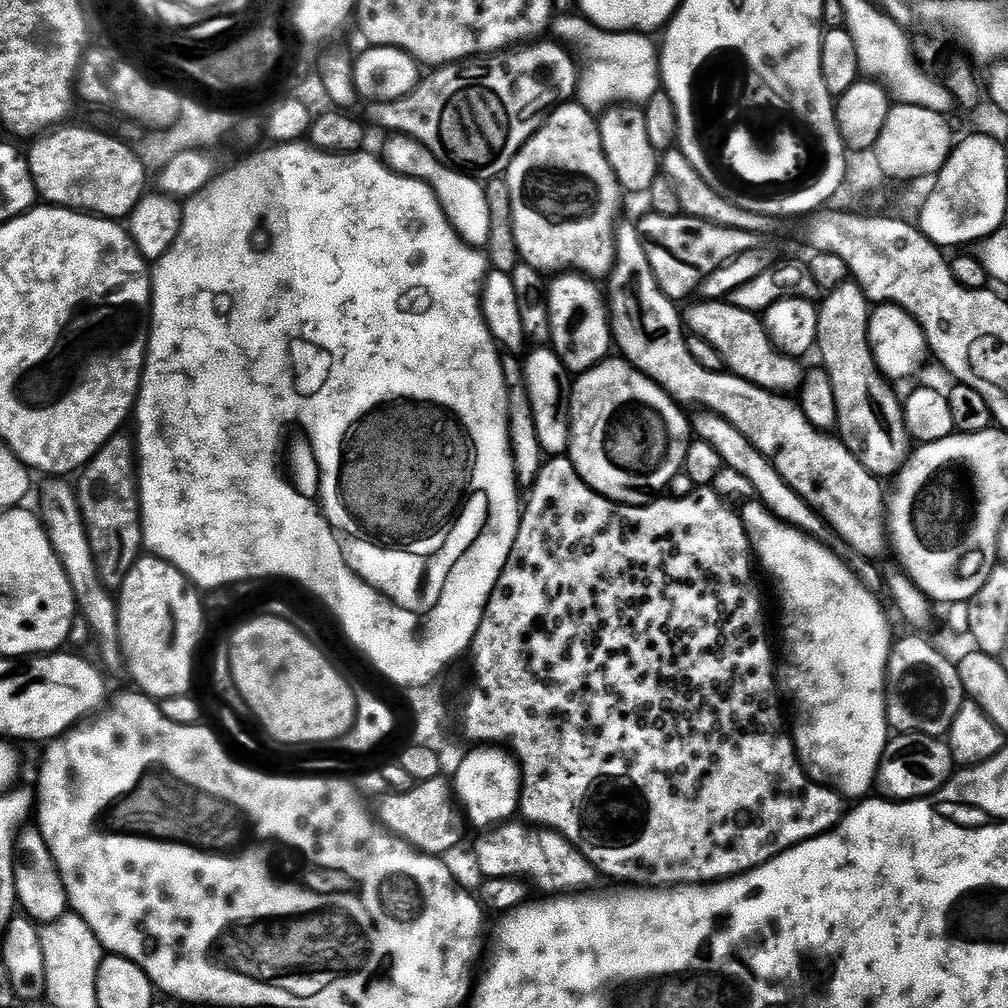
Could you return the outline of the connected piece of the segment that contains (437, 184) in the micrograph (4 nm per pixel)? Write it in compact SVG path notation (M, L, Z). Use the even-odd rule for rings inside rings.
M399 134L391 137L392 141L382 151L383 159L389 168L401 172L415 180L421 180L423 184L431 188L434 195L441 202L443 211L448 213L448 222L455 228L456 235L460 236L465 244L473 250L487 249L492 230L491 206L488 201L487 187L481 181L471 177L466 172L452 167L451 164L436 156L426 146L422 146L417 140L409 136Z

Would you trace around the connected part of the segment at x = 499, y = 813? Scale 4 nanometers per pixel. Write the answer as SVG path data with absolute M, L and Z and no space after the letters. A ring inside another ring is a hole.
M476 746L471 750L473 752L456 768L454 796L471 827L473 824L476 828L492 830L511 821L517 815L520 806L522 769L507 751L499 747Z

